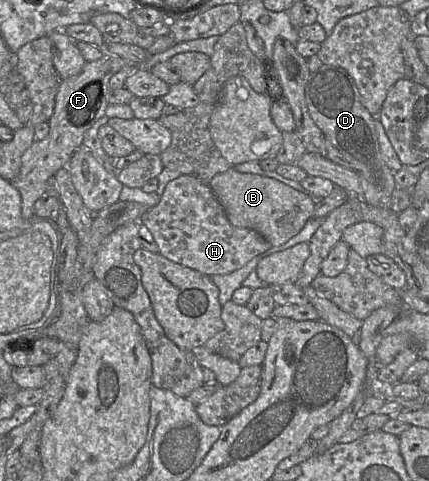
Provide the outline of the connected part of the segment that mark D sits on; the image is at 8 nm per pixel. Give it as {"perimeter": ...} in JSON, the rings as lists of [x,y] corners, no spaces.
{"perimeter":[[[322,64],[317,71],[310,73],[305,87],[305,100],[311,118],[325,138],[331,141],[361,176],[363,187],[361,198],[375,207],[391,207],[393,205],[393,193],[397,189],[394,172],[383,160],[375,129],[375,117],[362,105],[359,91],[350,74],[338,65]]]}

